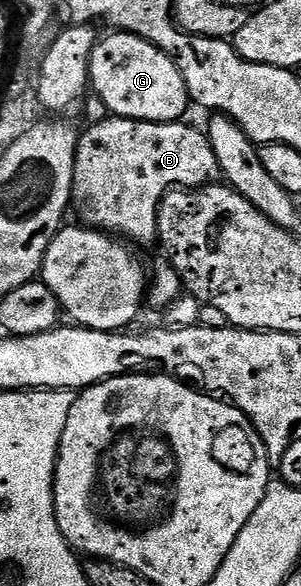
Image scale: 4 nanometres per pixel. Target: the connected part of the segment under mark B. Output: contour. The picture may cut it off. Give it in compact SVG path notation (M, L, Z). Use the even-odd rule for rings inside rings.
M108 115L101 123L87 125L82 130L75 152L75 188L78 196L83 196L83 217L87 220L84 222L90 228L118 235L136 246L155 245L159 236L159 205L163 196L176 187L197 189L220 180L217 155L213 155L206 132L183 124L182 120L138 121Z

